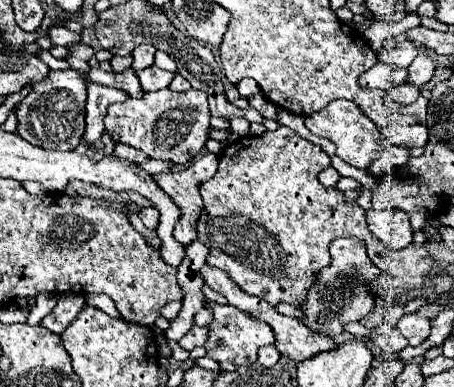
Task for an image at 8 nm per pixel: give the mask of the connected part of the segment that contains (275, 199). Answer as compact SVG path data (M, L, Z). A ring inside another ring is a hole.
M279 126L275 132L261 136L243 136L231 142L219 156L219 170L215 178L201 184L201 196L205 202L203 214L197 222L197 238L209 246L207 262L217 266L233 278L233 282L247 294L259 296L269 304L291 304L301 308L307 300L309 288L317 280L317 272L329 266L329 244L339 237L357 237L367 244L369 260L381 270L381 274L367 284L367 290L375 298L391 298L413 290L427 288L427 276L437 272L437 264L431 260L423 246L407 246L405 250L391 252L381 240L373 238L367 228L365 212L356 202L347 202L343 192L321 186L317 174L331 166L331 158L313 142L297 136L291 128Z

